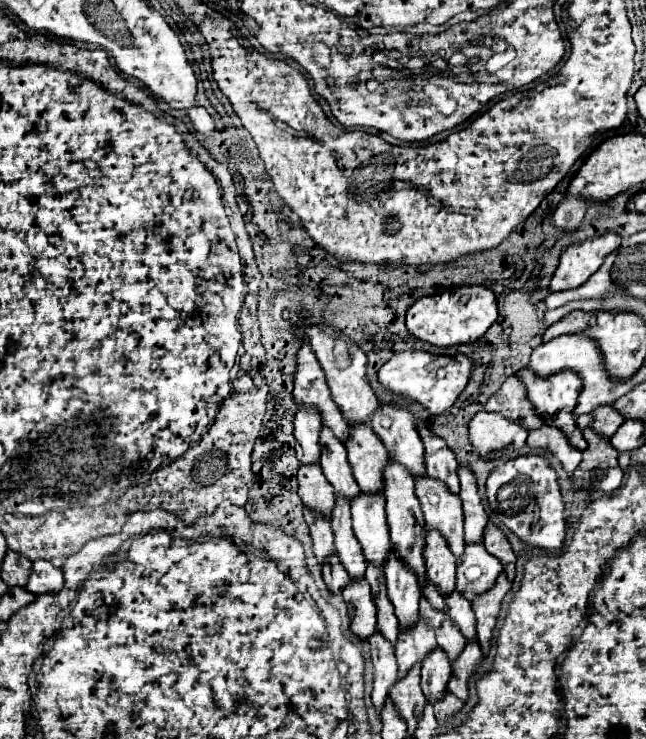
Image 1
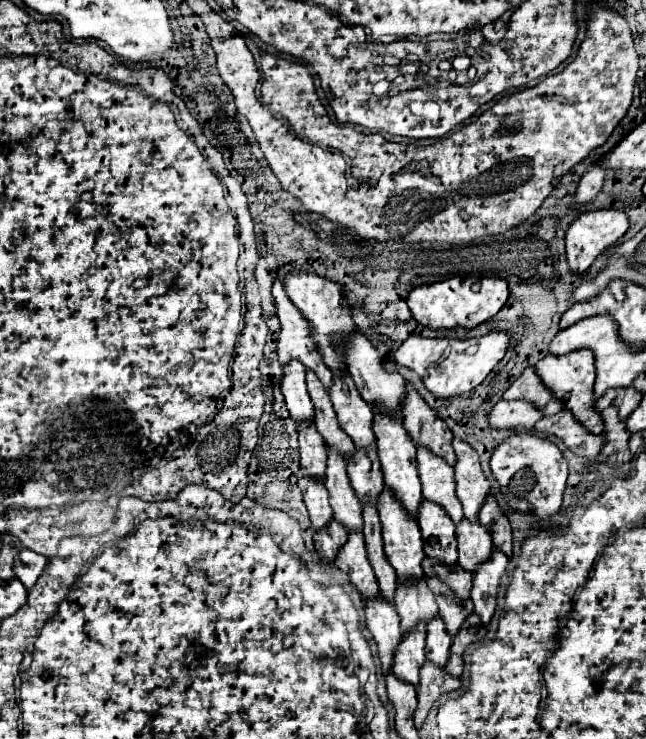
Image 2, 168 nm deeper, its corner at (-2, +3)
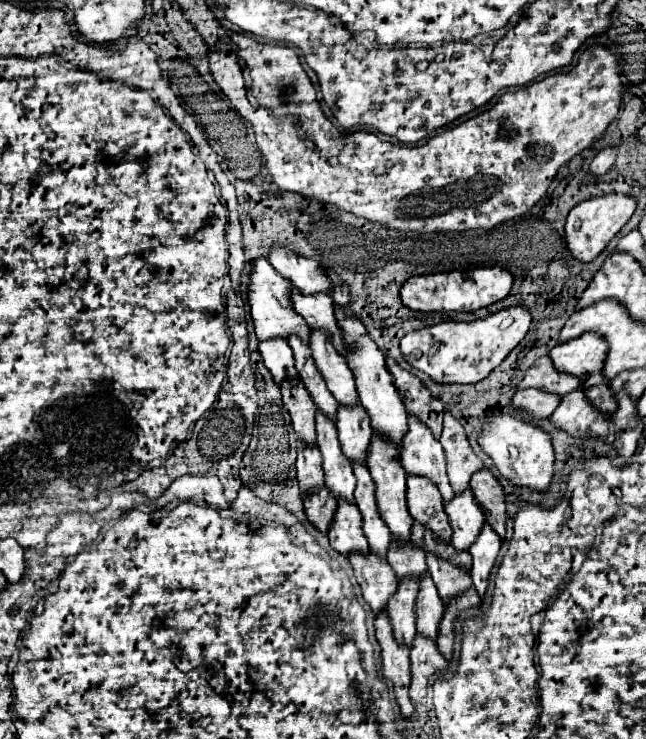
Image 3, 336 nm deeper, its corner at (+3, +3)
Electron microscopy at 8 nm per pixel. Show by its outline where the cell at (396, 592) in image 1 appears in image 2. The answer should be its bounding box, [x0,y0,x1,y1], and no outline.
[377,489,425,581]

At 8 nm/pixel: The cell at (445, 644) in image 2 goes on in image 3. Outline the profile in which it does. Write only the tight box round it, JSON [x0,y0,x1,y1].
[416,573,444,641]

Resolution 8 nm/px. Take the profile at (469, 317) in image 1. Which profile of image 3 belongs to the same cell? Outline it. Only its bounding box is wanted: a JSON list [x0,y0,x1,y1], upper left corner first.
[400,267,512,313]

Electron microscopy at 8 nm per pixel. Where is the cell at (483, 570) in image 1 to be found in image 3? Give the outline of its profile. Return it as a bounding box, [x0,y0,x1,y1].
[444,489,484,551]

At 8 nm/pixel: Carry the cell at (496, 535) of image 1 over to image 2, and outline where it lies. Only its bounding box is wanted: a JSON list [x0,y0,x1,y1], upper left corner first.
[479,495,511,557]

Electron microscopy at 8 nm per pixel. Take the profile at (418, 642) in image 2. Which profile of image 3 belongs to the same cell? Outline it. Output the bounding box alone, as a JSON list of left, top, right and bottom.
[390,583,418,645]

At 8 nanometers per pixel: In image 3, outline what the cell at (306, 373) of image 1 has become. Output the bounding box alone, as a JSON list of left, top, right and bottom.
[248,257,310,345]

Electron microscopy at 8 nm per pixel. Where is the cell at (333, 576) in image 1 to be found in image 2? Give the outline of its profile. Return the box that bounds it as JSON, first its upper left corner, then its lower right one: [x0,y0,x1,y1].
[313,519,347,561]

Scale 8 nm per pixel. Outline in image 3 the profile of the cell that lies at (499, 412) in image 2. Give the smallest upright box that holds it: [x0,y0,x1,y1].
[512,389,560,419]

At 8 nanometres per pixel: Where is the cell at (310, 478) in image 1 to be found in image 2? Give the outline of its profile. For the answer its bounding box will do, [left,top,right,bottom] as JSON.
[297,423,327,477]

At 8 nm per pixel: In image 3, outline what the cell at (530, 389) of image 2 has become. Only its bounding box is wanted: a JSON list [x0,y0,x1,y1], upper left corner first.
[518,357,580,397]

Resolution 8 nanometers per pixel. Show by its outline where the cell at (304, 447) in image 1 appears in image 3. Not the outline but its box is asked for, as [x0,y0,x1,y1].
[258,339,298,385]

